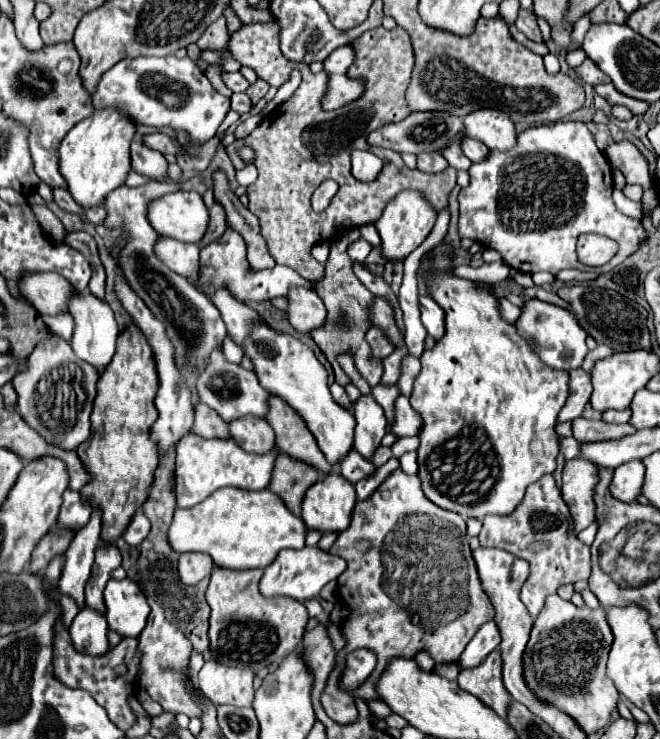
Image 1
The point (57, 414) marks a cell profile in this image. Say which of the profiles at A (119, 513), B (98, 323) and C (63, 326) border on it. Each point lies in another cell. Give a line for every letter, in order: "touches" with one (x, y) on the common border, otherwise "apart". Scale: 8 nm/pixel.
A: touches (91, 411)
B: touches (80, 358)
C: touches (58, 336)

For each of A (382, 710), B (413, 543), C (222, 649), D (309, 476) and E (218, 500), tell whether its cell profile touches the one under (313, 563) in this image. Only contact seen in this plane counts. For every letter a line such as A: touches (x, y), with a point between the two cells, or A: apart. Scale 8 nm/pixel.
A: apart
B: touches (343, 560)
C: touches (275, 596)
D: apart
E: touches (279, 551)

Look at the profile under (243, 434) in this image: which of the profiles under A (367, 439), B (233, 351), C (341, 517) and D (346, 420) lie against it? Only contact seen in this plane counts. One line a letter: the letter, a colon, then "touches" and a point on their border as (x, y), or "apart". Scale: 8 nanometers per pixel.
A: apart
B: apart
C: apart
D: apart

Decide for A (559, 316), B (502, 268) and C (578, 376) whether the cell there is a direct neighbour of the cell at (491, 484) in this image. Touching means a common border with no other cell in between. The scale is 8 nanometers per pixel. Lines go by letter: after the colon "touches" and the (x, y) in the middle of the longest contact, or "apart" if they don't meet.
A: touches (536, 352)
B: touches (459, 276)
C: touches (567, 397)

